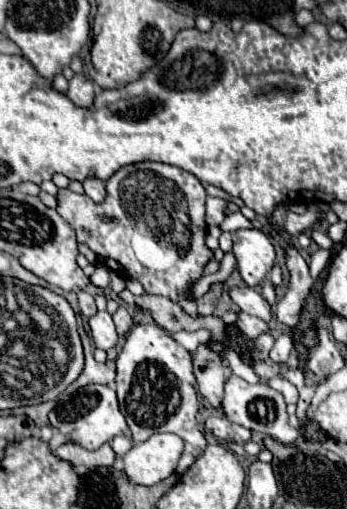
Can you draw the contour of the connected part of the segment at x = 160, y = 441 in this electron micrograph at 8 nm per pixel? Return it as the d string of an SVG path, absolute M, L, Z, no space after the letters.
M156 433L124 455L124 471L134 483L156 485L176 469L182 451L184 441L178 435Z

